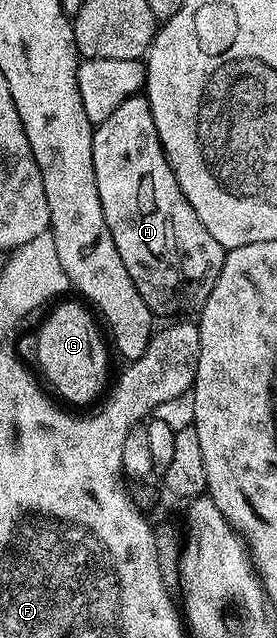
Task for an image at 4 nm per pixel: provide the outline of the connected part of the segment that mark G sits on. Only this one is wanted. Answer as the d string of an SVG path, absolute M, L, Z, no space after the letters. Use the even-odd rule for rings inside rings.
M59 305L37 329L37 365L43 368L47 381L71 405L87 405L104 396L107 381L107 345L95 326L95 321L79 305Z

